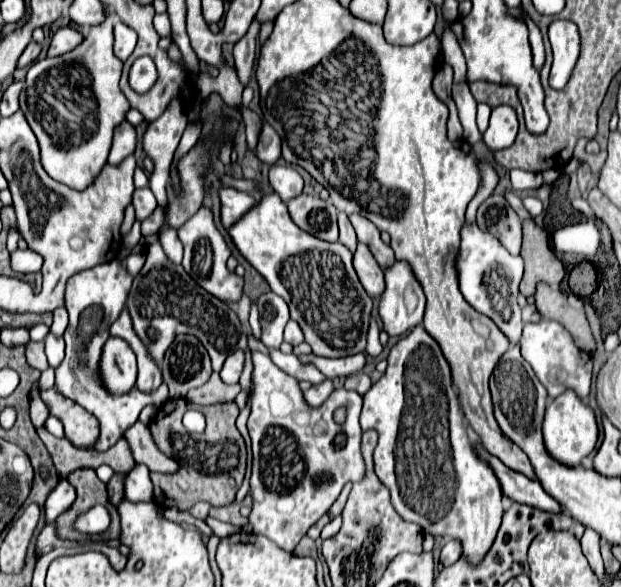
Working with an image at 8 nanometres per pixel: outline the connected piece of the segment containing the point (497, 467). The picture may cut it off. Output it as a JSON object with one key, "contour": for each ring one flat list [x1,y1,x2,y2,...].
{"contour":[[477,445,477,453,481,453,481,457,485,457,485,461,489,461,489,465,493,465,493,471,497,473,497,479,501,481,503,495,511,497,517,503,537,507,541,511,561,513,561,505,553,497,549,497,549,493,545,493,543,485,537,483,537,479,535,481,527,479,525,475,505,467,497,457,489,455,481,445]]}

